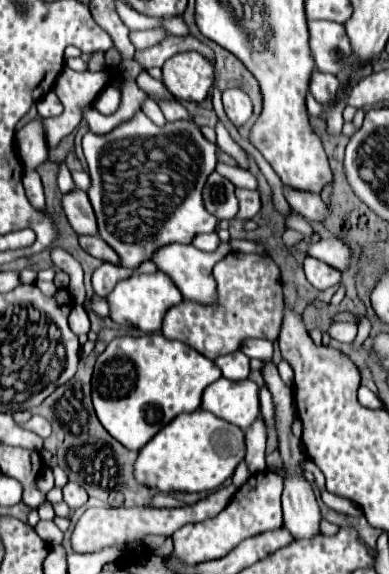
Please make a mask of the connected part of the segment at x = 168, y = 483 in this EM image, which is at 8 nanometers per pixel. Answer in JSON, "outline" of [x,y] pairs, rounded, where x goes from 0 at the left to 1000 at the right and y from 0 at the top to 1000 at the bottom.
{"outline":[[[504,713],[499,720],[473,720],[442,730],[432,744],[411,747],[401,754],[401,765],[370,779],[370,786],[355,789],[355,800],[344,807],[344,824],[350,838],[360,845],[391,848],[416,859],[442,859],[442,855],[473,855],[473,859],[519,859],[519,855],[550,855],[560,852],[607,817],[607,810],[627,800],[627,751],[612,747],[607,740],[591,740],[576,730],[560,730],[555,723]]]}

